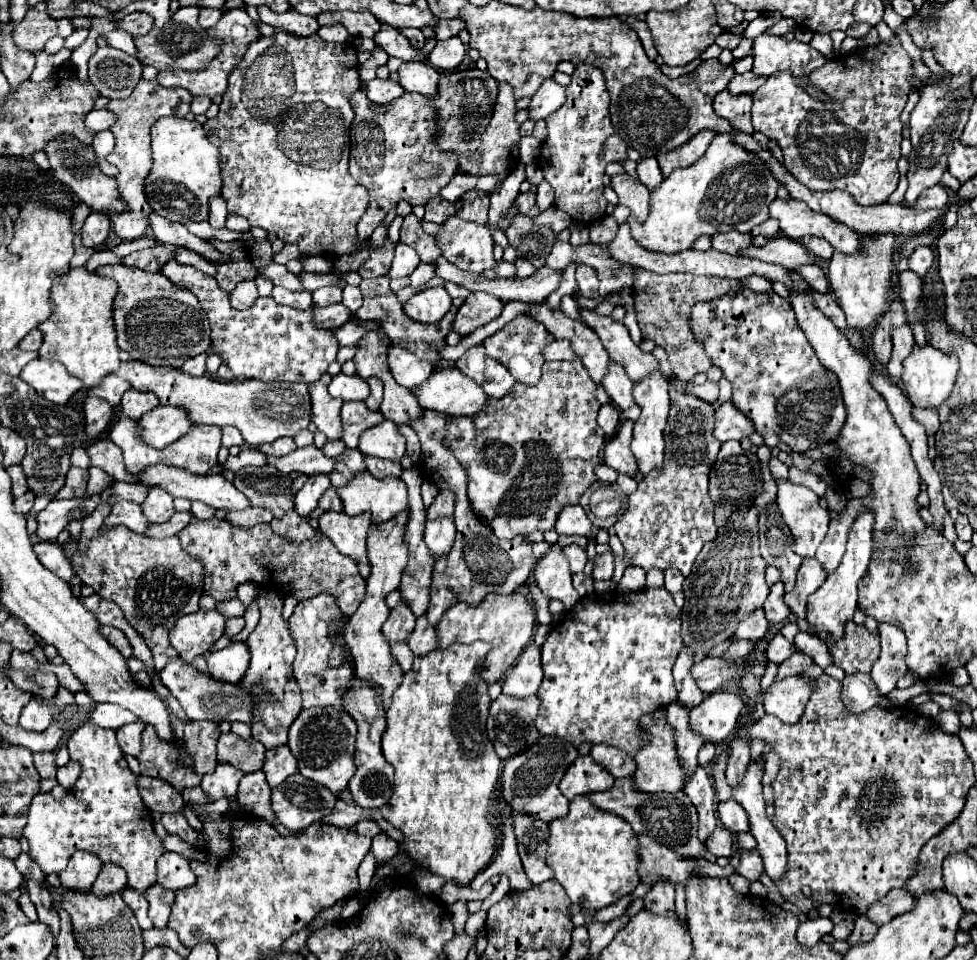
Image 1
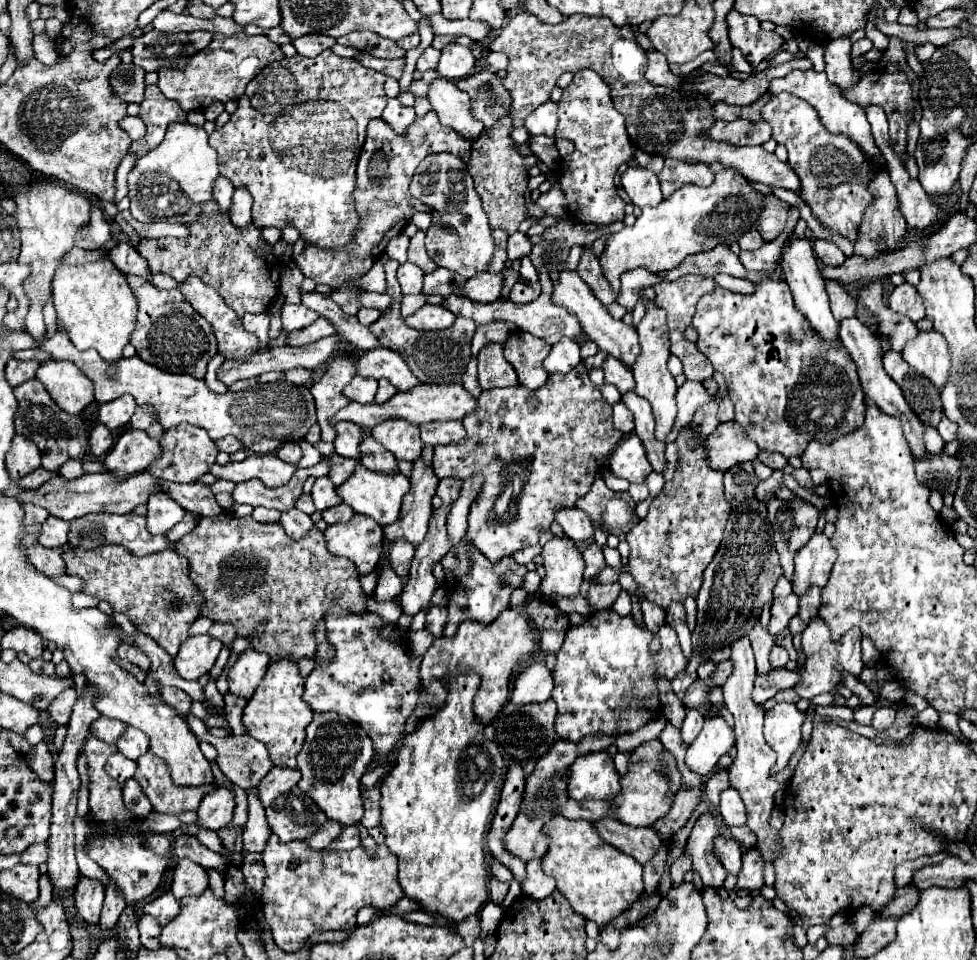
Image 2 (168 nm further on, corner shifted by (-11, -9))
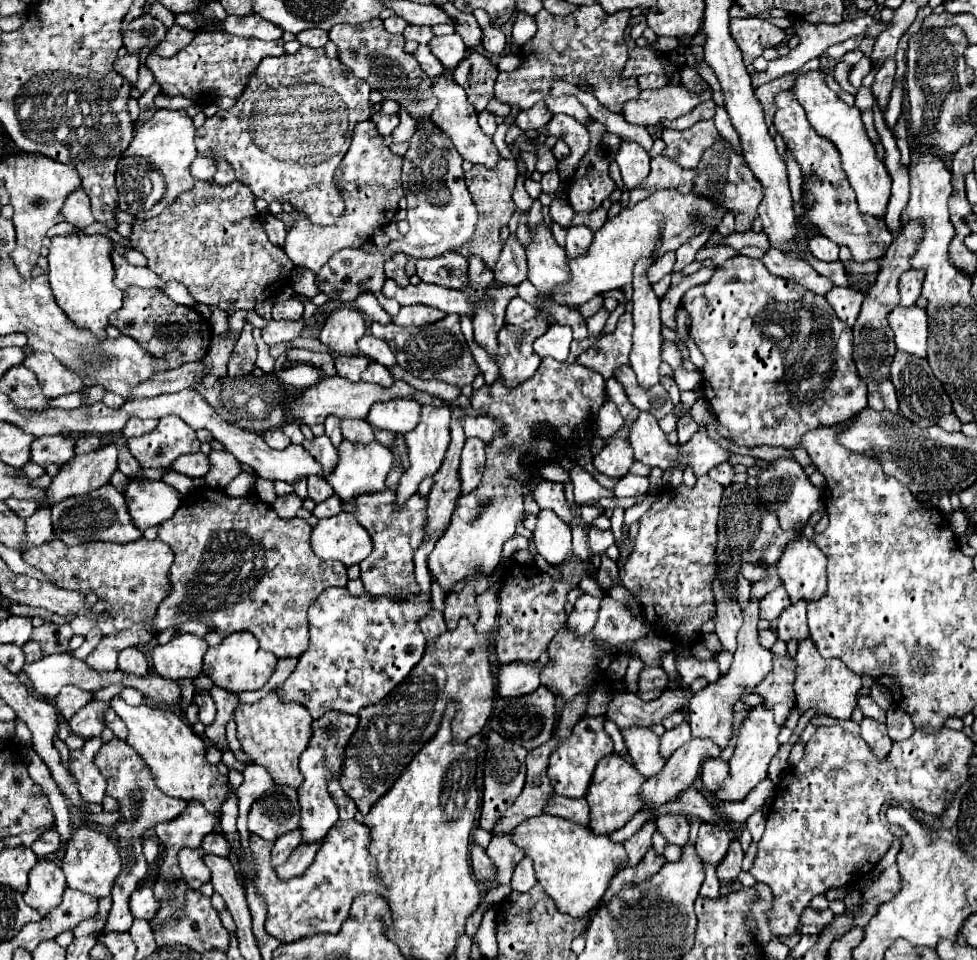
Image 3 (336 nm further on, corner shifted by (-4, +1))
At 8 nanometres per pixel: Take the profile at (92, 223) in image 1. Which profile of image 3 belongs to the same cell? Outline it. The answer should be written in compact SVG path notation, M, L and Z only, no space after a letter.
M77 188L67 196L61 212L63 212L65 220L69 224L77 226L79 230L83 230L83 228L87 228L89 224L95 222L93 214L91 214L91 208L89 208L89 196L85 194L83 188Z

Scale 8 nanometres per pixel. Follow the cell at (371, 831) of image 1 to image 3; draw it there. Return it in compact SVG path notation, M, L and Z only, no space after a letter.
M321 842L301 844L301 846L287 858L285 864L281 864L281 866L275 868L279 880L291 880L291 878L303 874L303 872L309 868L309 864L313 862L313 858L315 858L319 846L321 846Z

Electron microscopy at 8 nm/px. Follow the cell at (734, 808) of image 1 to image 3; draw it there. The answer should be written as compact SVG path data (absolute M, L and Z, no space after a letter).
M707 758L701 766L701 780L709 792L717 792L729 776L729 764L721 758Z

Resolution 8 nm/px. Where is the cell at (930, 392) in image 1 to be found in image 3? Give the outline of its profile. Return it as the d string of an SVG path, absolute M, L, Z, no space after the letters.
M895 306L887 316L889 326L895 332L895 344L899 350L913 356L927 356L927 314L915 306Z

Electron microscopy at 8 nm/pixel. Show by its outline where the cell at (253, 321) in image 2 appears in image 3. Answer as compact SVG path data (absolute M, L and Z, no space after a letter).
M245 324L239 340L235 342L235 348L231 352L229 358L229 376L239 378L239 376L247 376L255 370L255 360L257 360L257 344L251 336L253 326Z

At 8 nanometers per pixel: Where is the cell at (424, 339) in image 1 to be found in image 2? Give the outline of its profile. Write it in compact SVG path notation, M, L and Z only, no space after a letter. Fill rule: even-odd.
M388 260L386 262L386 278L388 278L388 288L386 294L392 298L390 306L382 312L382 316L370 326L370 330L374 334L380 334L380 338L384 338L384 348L396 350L398 354L402 354L402 358L408 362L410 370L416 374L416 378L420 382L428 382L428 384L450 384L450 382L462 382L460 376L470 360L470 342L476 330L476 324L470 318L456 318L454 326L442 330L442 332L418 332L414 328L408 328L402 314L400 314L400 302L402 302L402 292L400 292L400 284L396 278L396 268L398 262L396 260ZM444 346L442 352L432 352L434 348Z

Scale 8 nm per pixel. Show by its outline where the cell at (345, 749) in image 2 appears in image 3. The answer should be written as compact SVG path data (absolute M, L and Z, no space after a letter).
M327 712L319 720L313 722L313 738L309 742L309 748L301 754L301 774L305 776L305 782L301 784L299 792L299 810L301 810L301 842L319 842L327 836L329 828L339 820L337 806L327 792L327 776L341 772L341 752L345 752L345 744L349 742L349 736L357 730L359 716L355 714L343 714L343 712Z

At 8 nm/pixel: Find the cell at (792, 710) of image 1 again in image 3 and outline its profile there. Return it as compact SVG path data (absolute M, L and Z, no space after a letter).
M759 704L757 708L753 708L739 732L739 738L737 738L737 748L735 748L735 754L733 758L729 760L731 764L731 772L729 772L729 780L723 782L721 790L715 794L715 798L719 802L739 802L743 800L761 780L767 778L767 768L769 768L769 762L771 758L777 754L779 750L779 742L777 742L777 734L779 734L779 728L773 720L773 714L763 706Z

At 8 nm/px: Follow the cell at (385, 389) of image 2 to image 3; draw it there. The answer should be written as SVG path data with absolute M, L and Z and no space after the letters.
M371 362L371 364L365 368L365 372L361 374L361 380L363 380L363 382L381 384L381 386L389 386L389 384L395 382L393 376L391 376L391 372L389 372L383 364L379 364L379 362Z

